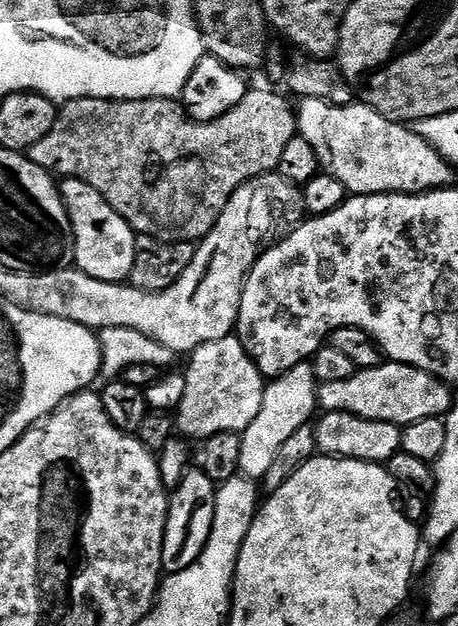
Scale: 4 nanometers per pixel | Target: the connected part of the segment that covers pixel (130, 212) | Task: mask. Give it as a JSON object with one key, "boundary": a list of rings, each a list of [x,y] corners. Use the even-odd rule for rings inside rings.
{"boundary":[[[246,90],[243,101],[239,101],[239,105],[235,105],[235,109],[223,113],[223,117],[210,123],[197,123],[188,118],[185,108],[177,99],[72,99],[58,110],[57,120],[51,133],[47,133],[47,137],[43,137],[43,141],[35,141],[35,145],[29,148],[27,154],[31,162],[54,176],[87,181],[87,185],[91,185],[91,189],[99,189],[99,193],[107,201],[107,205],[111,205],[111,209],[115,209],[119,213],[119,217],[126,219],[138,236],[162,239],[164,243],[193,243],[204,239],[211,233],[211,229],[219,221],[227,201],[234,195],[238,187],[251,182],[252,179],[258,179],[260,175],[277,171],[279,157],[283,157],[283,148],[298,134],[297,112],[294,104],[292,102],[289,104],[277,91]]]}

